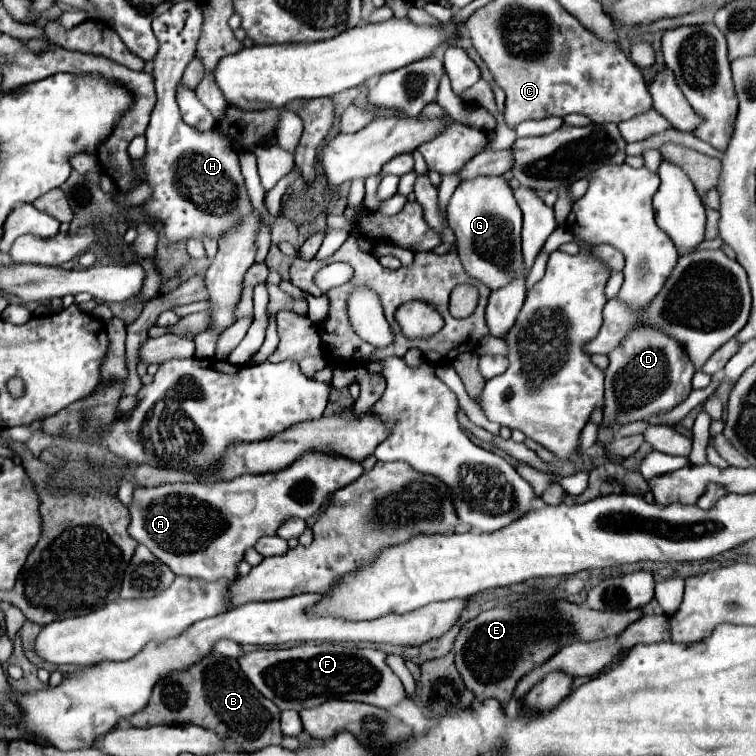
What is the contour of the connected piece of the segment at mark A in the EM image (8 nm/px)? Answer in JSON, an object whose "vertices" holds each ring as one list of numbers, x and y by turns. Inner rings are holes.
{"vertices":[[308,452,298,458,286,470,274,474,252,476,244,474,230,482,220,484,162,484,156,488,136,488,134,500,130,504,132,522,128,526,128,534,144,544,158,560,168,564,176,576,200,578,200,580,234,580,238,576,238,562,244,560,244,552,256,544,262,536,274,536,280,524,288,518,308,520,312,514,320,510,330,492,340,490,360,478,362,464,352,462,340,456,328,456,318,452]]}

